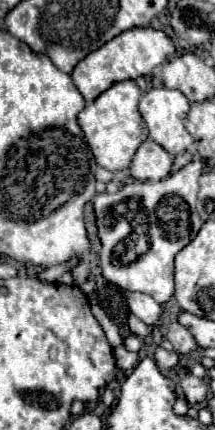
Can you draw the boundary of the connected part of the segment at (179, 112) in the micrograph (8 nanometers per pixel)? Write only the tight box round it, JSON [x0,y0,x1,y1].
[138,87,194,155]

